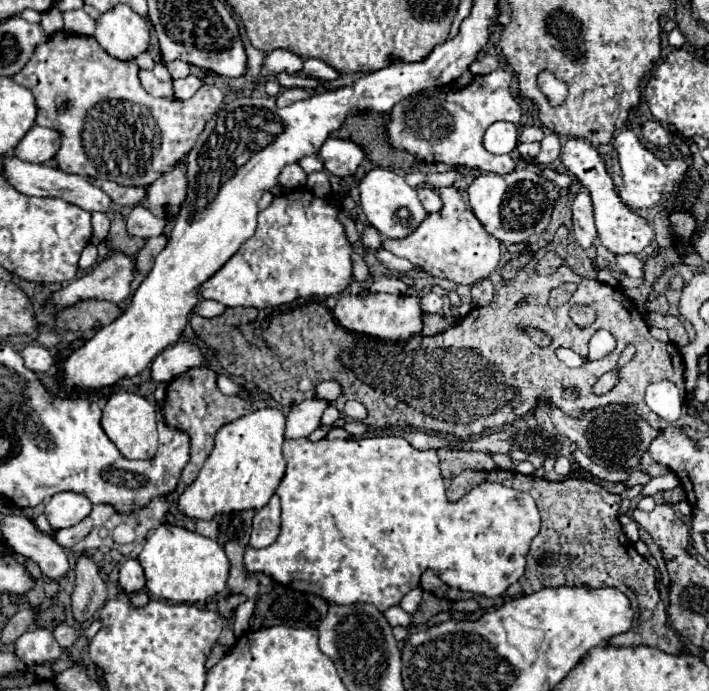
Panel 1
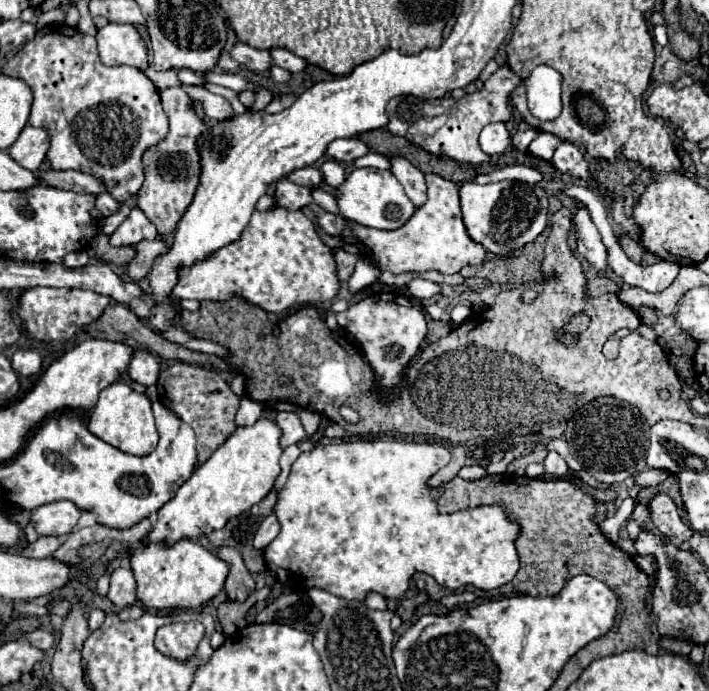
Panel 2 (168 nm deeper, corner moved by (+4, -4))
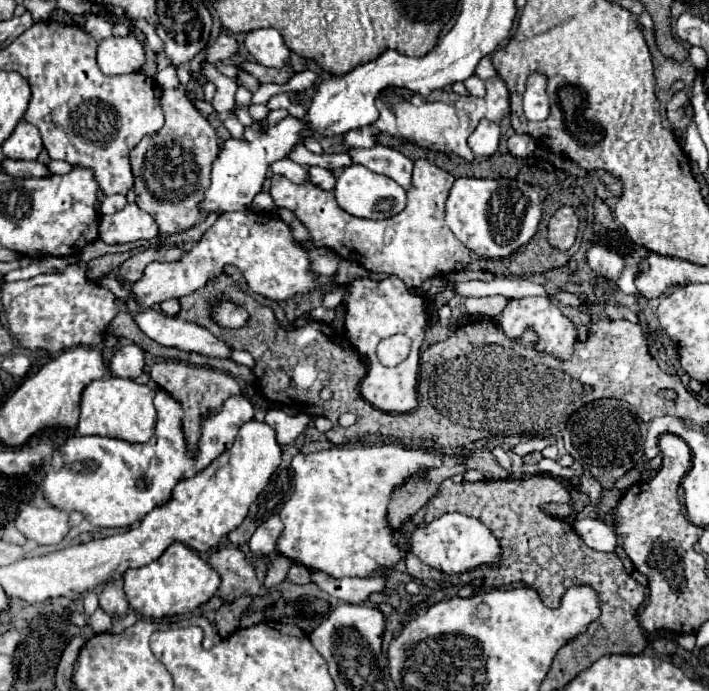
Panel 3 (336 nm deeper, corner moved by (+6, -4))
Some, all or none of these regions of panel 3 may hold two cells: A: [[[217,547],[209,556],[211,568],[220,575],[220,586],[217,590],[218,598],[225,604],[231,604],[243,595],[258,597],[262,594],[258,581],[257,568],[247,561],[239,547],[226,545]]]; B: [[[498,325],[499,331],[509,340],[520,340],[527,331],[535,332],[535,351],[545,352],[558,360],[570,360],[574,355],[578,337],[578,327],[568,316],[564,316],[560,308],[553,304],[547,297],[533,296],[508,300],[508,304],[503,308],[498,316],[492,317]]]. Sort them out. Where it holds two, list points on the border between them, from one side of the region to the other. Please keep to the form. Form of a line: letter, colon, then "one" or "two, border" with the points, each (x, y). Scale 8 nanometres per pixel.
A: one
B: one

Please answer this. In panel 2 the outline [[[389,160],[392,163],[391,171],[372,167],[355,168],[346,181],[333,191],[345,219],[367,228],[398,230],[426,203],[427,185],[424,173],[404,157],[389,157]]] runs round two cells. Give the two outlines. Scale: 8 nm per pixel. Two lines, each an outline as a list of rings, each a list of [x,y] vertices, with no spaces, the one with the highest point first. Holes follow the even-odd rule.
[[[389,157],[389,160],[392,163],[392,174],[402,184],[406,196],[416,209],[420,208],[426,203],[427,199],[427,185],[424,173],[412,166],[404,157]]]
[[[372,167],[355,168],[346,178],[346,181],[335,189],[334,195],[343,217],[348,221],[377,228],[377,230],[398,230],[412,218],[416,208],[406,196],[406,192],[392,174],[392,171],[372,169]]]

